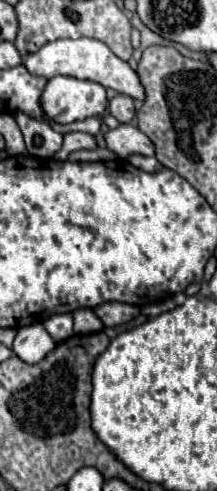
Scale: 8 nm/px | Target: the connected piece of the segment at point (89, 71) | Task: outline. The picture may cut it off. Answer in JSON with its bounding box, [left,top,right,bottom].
[25,37,145,101]

